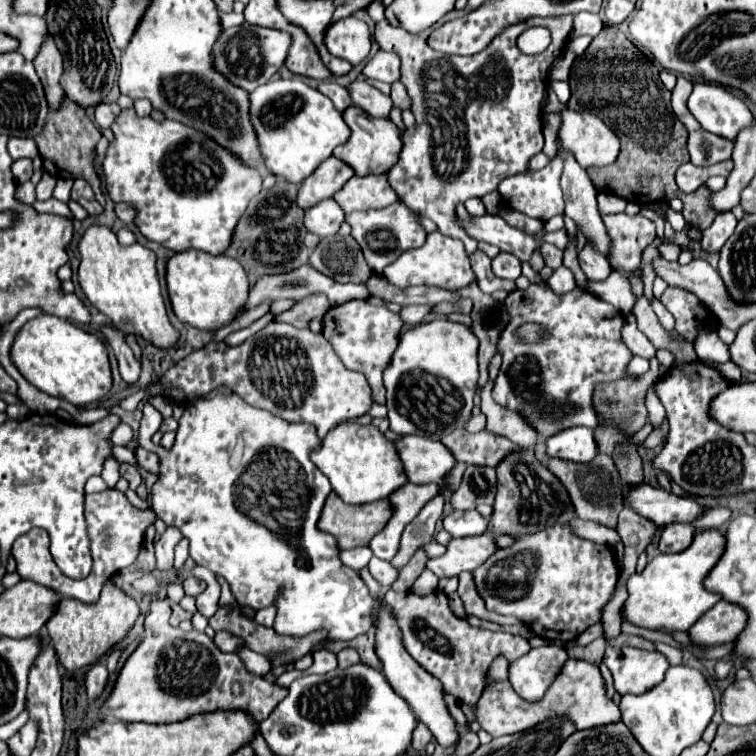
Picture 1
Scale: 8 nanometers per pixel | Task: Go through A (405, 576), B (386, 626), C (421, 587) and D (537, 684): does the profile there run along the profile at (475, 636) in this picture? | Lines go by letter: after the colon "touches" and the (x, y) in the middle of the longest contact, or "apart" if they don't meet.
A: touches (399, 591)
B: touches (407, 650)
C: touches (425, 594)
D: touches (520, 657)

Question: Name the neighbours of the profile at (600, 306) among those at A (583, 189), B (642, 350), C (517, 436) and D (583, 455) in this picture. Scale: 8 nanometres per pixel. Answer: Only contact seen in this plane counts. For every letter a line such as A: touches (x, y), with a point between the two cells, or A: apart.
A: apart
B: touches (623, 338)
C: touches (513, 410)
D: touches (571, 427)

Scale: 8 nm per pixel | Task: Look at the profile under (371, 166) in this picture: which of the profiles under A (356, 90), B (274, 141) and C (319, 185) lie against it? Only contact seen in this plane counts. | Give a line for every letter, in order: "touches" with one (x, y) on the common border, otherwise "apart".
A: touches (368, 113)
B: touches (348, 137)
C: touches (345, 163)

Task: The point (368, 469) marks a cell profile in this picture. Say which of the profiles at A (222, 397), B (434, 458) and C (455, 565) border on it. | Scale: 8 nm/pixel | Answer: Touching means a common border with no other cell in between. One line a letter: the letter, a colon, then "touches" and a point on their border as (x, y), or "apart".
A: touches (317, 466)
B: touches (400, 460)
C: apart

